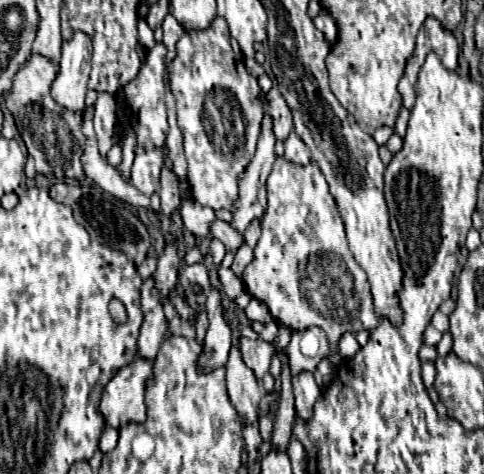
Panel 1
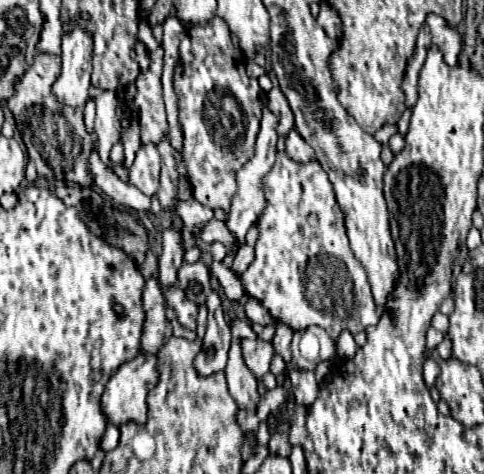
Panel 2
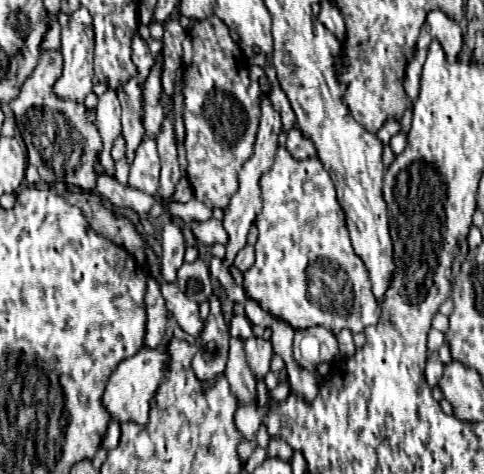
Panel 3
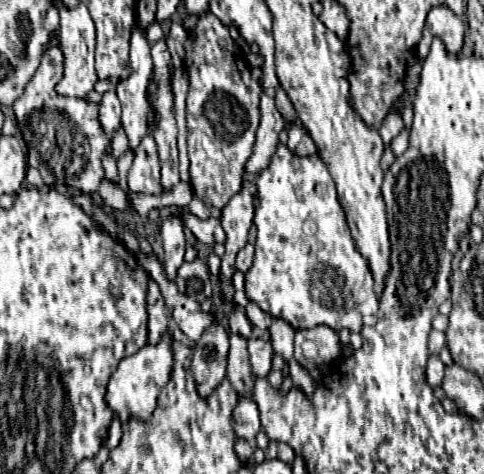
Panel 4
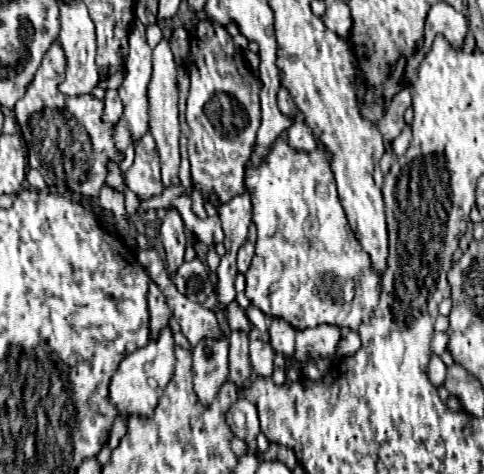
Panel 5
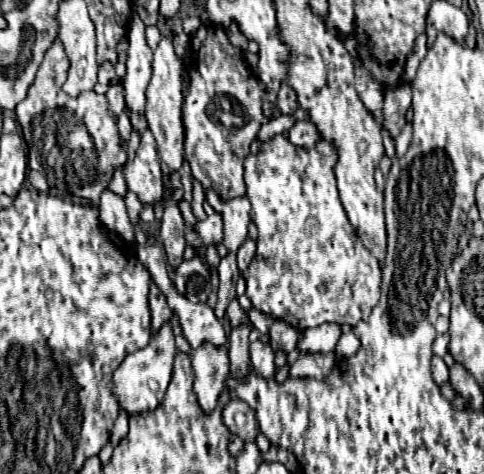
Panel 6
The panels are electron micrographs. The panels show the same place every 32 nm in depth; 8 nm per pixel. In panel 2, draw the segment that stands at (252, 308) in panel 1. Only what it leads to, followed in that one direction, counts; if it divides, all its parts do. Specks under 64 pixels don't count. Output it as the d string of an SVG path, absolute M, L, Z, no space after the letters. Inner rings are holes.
M250 298L250 300L246 302L244 312L246 312L246 316L248 316L250 322L258 322L258 324L262 324L262 326L268 326L270 322L274 322L274 318L270 316L270 312L268 312L258 300L254 300L254 298Z

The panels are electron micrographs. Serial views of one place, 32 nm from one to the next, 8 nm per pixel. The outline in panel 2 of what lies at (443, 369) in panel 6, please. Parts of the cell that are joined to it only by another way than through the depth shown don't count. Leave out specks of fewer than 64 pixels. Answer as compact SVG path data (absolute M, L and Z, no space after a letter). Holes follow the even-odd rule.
M428 358L428 360L424 362L424 382L428 384L428 388L432 388L432 386L434 386L434 382L436 382L436 378L438 378L438 374L440 374L438 360L436 360L436 358Z

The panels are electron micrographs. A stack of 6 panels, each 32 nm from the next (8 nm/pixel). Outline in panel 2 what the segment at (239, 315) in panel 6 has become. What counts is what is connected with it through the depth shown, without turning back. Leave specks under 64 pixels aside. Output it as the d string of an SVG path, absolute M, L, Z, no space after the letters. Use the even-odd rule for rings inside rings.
M236 320L236 322L232 324L232 338L236 338L236 340L242 340L242 338L256 338L256 334L252 332L252 328L250 328L248 322Z

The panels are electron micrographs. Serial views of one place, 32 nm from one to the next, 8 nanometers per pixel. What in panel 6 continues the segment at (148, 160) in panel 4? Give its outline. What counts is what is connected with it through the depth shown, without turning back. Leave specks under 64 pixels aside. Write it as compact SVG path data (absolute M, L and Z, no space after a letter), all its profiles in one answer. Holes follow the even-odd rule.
M146 130L140 138L140 146L136 150L134 162L124 170L128 190L132 190L140 202L150 204L160 200L164 194L164 182L160 172L160 156L156 152L156 140L150 130Z

